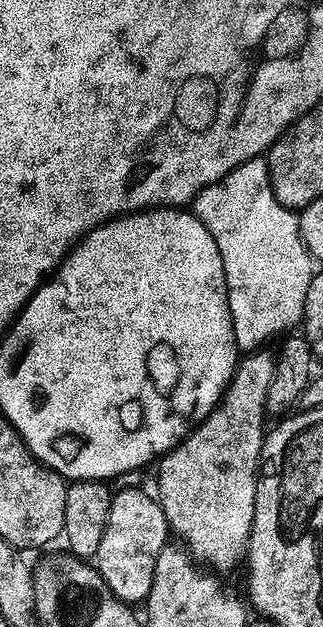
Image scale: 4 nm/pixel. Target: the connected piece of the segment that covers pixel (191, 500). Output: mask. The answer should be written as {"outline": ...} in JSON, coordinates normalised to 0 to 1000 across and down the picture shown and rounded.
{"outline":[[[799,558],[762,566],[737,579],[709,617],[687,632],[684,643],[659,652],[659,659],[607,678],[598,687],[523,726],[498,729],[483,742],[483,789],[523,834],[526,850],[563,861],[557,866],[601,895],[625,901],[650,900],[663,914],[715,911],[743,893],[749,898],[762,892],[771,877],[771,853],[783,848],[789,826],[789,781],[802,764],[808,710],[827,694],[820,643],[827,622],[839,622],[851,579],[848,569],[830,568],[827,563],[830,560]]]}

